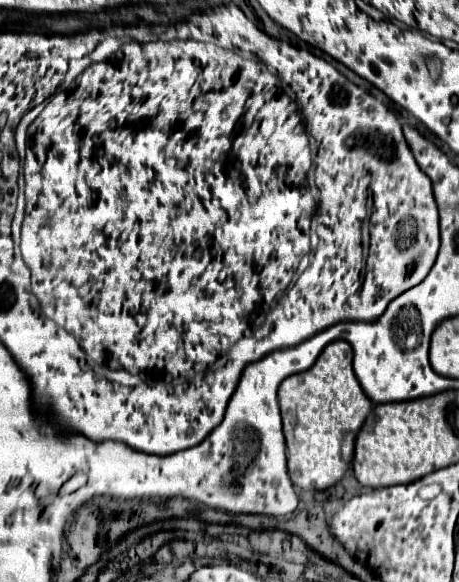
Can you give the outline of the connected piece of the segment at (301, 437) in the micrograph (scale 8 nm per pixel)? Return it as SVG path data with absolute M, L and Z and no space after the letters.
M347 341L329 343L315 365L279 385L279 407L287 441L291 481L305 491L325 491L341 481L355 451L357 429L373 409L353 373L353 349Z

